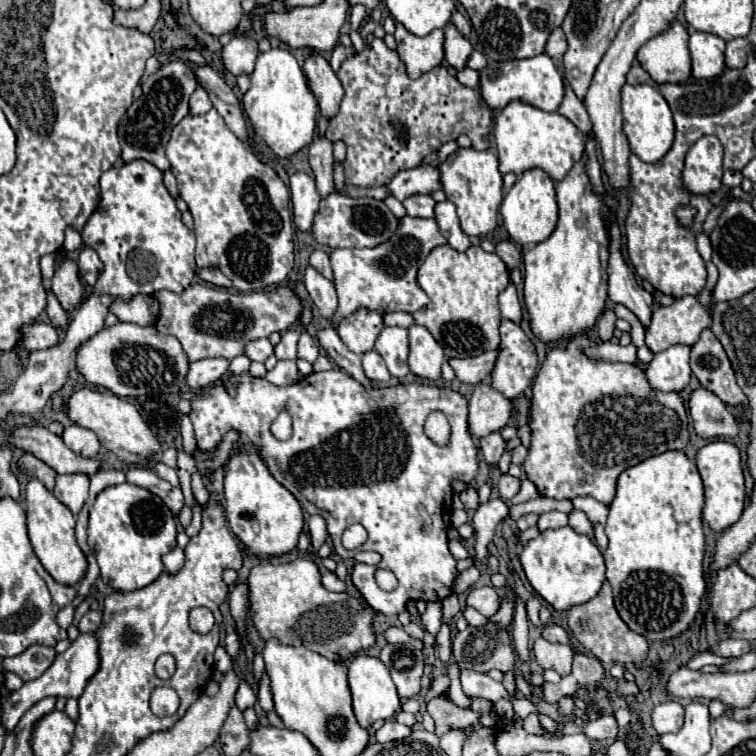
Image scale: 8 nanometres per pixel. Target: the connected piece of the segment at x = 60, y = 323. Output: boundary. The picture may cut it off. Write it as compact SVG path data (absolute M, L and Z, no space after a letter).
M47 291L47 297L49 297L49 303L47 303L47 315L51 319L51 325L53 327L65 327L69 323L69 317L67 313L63 311L63 307L59 305L59 301L55 299L55 295L51 291Z

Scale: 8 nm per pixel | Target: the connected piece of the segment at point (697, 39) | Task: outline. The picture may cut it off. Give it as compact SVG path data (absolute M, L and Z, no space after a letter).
M693 31L689 37L693 77L711 79L725 69L725 41L713 33Z

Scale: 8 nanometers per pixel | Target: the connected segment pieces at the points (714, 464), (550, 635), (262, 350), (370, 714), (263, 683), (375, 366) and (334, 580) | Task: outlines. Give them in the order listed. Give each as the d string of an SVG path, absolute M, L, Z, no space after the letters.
M711 441L697 451L695 461L701 473L703 485L705 485L703 519L709 523L711 529L723 531L741 517L743 507L745 507L745 475L741 467L739 449L727 441Z
M551 623L551 625L547 625L547 627L543 629L543 637L545 637L549 643L567 643L567 645L571 643L567 631L563 631L563 627L559 627L559 625L555 625L555 623Z
M257 339L257 341L249 341L249 345L245 345L245 357L249 357L251 361L265 361L269 355L273 355L273 345L269 343L269 339Z
M359 655L353 659L353 663L349 665L349 687L353 693L353 709L357 715L357 721L363 729L369 729L375 721L379 719L391 719L395 717L395 713L401 707L397 689L393 685L393 679L389 675L389 669L385 669L383 661L377 657L369 657L369 655Z
M265 671L259 682L257 699L259 701L260 706L266 713L274 709L270 681Z
M367 351L367 353L361 355L361 359L363 359L363 371L371 381L379 383L379 381L389 381L391 379L391 375L385 367L385 361L377 351Z
M325 571L325 573L323 573L321 583L323 583L323 587L329 589L329 591L345 591L345 581L341 581L341 579L339 579L335 573L331 573L331 571Z

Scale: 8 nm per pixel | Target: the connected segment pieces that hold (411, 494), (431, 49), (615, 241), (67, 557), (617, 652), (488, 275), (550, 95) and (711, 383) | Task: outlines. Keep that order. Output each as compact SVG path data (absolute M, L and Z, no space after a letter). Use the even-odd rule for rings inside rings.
M331 369L325 373L311 373L303 377L295 385L289 387L275 387L265 379L253 377L249 371L243 375L227 375L223 385L213 385L199 393L185 391L181 399L191 401L191 423L197 437L197 447L201 451L211 451L223 439L229 429L241 431L237 443L241 445L257 445L261 447L261 455L269 469L277 467L283 475L295 481L297 489L319 509L329 513L327 529L333 539L333 547L339 557L349 559L349 553L341 545L341 535L345 527L351 523L361 523L369 539L361 547L363 551L377 551L381 561L377 569L389 569L395 573L399 587L391 593L379 589L375 577L371 573L369 589L361 589L365 601L383 615L397 615L405 609L407 601L443 601L453 593L453 583L459 575L457 561L447 549L447 531L451 527L451 497L453 497L453 479L463 483L471 483L477 477L477 447L469 435L467 427L467 399L457 391L425 385L425 383L411 383L411 385L397 385L397 387L363 387L357 383L349 373L341 369ZM229 385L237 385L237 393L231 397L227 393ZM279 411L287 411L293 419L293 435L287 441L279 441L271 435L269 427L275 421ZM441 411L451 425L449 443L445 447L433 443L425 431L425 419L429 413Z
M397 23L395 39L397 39L397 53L399 53L401 61L405 63L409 77L413 77L413 79L417 79L423 73L427 73L429 69L441 65L445 59L443 29L433 29L425 37L417 37L417 35L409 33L401 23Z
M617 223L609 225L611 235L611 257L609 257L609 299L613 303L621 303L631 309L643 327L649 327L651 321L651 307L653 295L645 291L637 281L631 267L621 257L621 241L619 241L619 227Z
M31 477L25 487L25 499L27 499L27 527L29 527L29 539L31 545L41 561L41 565L49 571L49 575L63 585L77 585L87 569L87 559L83 551L79 549L75 541L75 517L71 511L55 499L53 493L45 489L45 485Z
M609 581L603 583L601 591L587 603L575 605L567 611L567 623L569 623L569 635L575 643L585 647L593 657L597 657L603 665L607 663L619 663L619 665L641 665L647 659L649 643L645 637L631 631L621 617L617 615L617 609L613 605L613 593Z
M449 245L435 247L419 267L417 281L431 303L413 313L417 325L429 329L447 357L475 357L499 347L499 303L497 295L509 285L509 271L503 259L481 247L459 253Z
M541 53L531 59L513 59L513 61L503 61L503 63L489 61L489 65L481 69L479 85L481 85L483 99L491 109L503 109L509 101L519 99L543 111L557 111L565 97L563 75L559 73L555 61L547 53Z
M705 329L699 341L691 347L691 369L699 383L713 391L723 403L733 407L747 403L745 393L735 381L735 371L731 369L725 349L711 329Z

